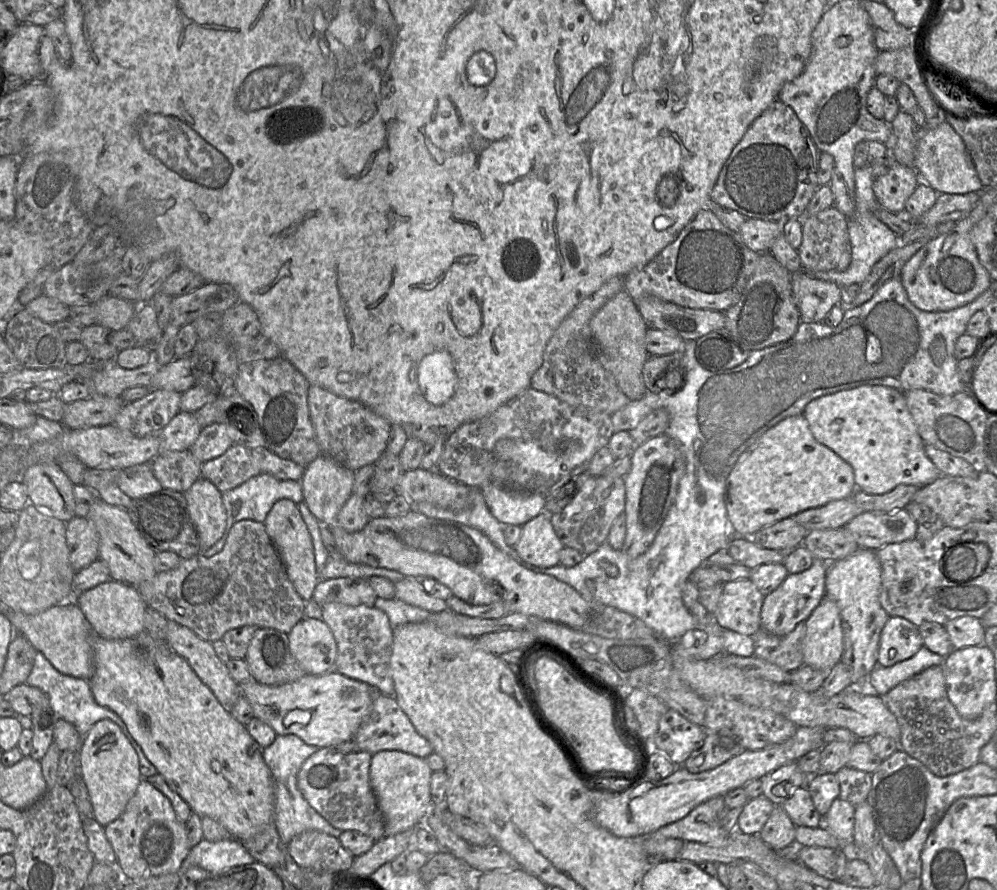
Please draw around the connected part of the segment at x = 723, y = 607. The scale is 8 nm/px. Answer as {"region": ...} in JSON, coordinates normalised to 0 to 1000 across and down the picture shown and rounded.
{"region":[[[752,651],[727,654],[720,682],[713,692],[724,706],[753,716],[763,706],[766,672]]]}

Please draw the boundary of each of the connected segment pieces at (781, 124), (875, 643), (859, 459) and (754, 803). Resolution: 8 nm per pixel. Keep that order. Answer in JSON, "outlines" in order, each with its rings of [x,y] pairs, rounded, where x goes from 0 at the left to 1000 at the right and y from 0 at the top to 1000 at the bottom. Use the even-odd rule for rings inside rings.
{"outlines":[[[[778,112],[755,136],[735,166],[712,224],[750,245],[780,251],[804,246],[814,220],[822,210],[819,203],[822,173],[794,121]]],[[[863,616],[857,622],[830,634],[827,670],[836,674],[843,684],[847,719],[844,744],[852,749],[855,767],[866,767],[881,743],[883,713],[893,694],[882,675],[884,634],[879,620],[869,616]]],[[[885,433],[846,438],[812,451],[804,466],[817,493],[855,524],[859,549],[870,555],[885,556],[901,545],[926,547],[945,534],[928,509],[906,439]]],[[[766,893],[751,898],[740,918],[738,933],[752,938],[761,938],[777,904]]]]}

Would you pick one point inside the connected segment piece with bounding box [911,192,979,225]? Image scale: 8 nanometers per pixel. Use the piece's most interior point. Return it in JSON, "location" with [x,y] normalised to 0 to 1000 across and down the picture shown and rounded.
{"location":[951,233]}

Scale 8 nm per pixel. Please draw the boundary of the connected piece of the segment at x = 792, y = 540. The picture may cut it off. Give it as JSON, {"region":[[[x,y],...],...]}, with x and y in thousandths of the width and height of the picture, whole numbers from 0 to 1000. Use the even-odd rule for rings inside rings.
{"region":[[[790,581],[768,591],[753,604],[756,610],[768,617],[794,619],[804,612],[809,599],[795,581]]]}

